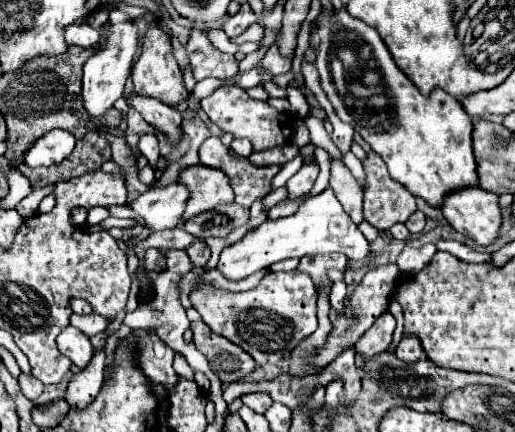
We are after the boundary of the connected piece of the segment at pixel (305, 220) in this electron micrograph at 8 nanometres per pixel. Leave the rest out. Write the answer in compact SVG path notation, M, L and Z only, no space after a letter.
M328 187L320 195L314 195L298 207L290 217L266 219L256 229L248 231L240 241L228 245L220 253L218 271L230 281L242 281L252 273L268 269L272 263L290 257L304 255L326 255L326 253L344 253L348 259L364 259L370 253L370 241L362 235L350 215L342 209L334 191Z

